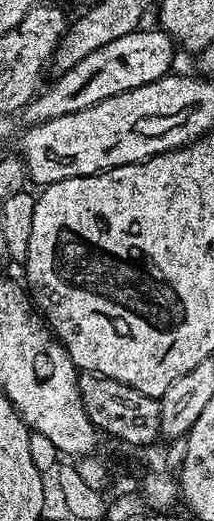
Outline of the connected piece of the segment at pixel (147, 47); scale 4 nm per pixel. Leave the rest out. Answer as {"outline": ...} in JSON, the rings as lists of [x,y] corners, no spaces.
{"outline":[[[138,28],[127,36],[119,36],[119,40],[103,44],[103,48],[95,48],[91,56],[83,56],[83,60],[75,64],[75,68],[60,71],[56,75],[57,79],[49,87],[46,85],[33,101],[27,103],[20,111],[19,118],[25,121],[24,125],[34,126],[55,116],[67,116],[71,112],[91,108],[111,96],[119,96],[119,92],[131,92],[131,88],[143,88],[143,84],[151,84],[164,74],[170,73],[174,69],[173,39],[160,28],[145,29]]]}

